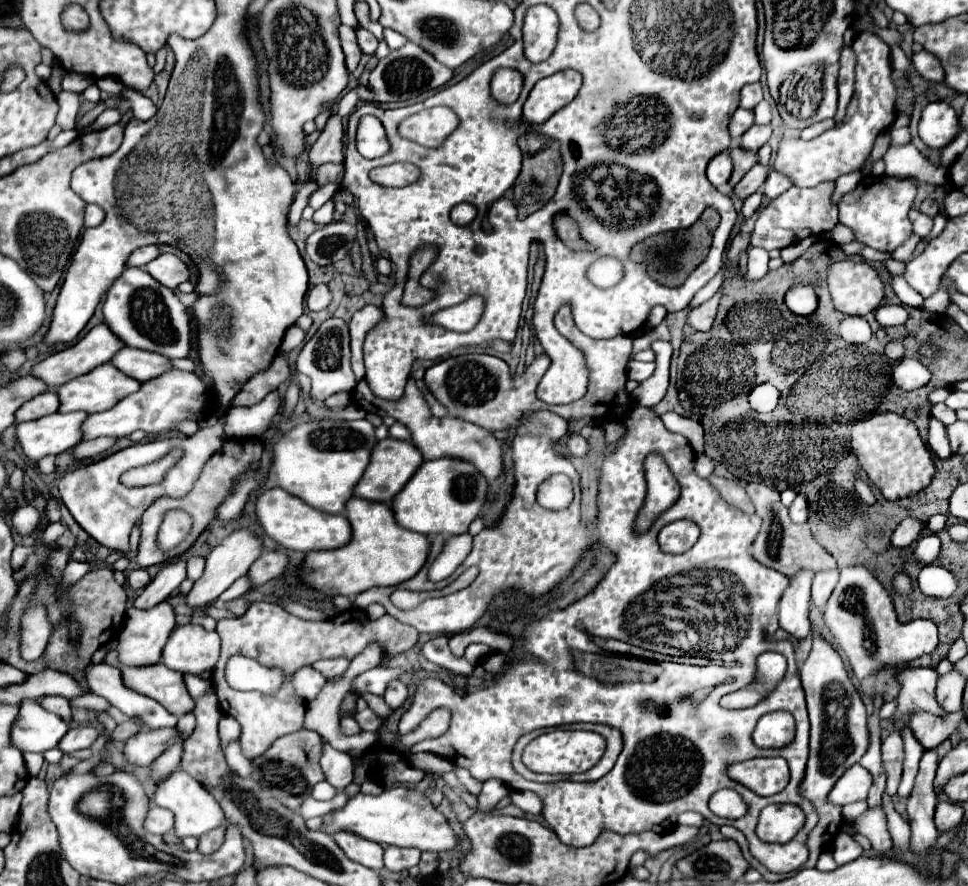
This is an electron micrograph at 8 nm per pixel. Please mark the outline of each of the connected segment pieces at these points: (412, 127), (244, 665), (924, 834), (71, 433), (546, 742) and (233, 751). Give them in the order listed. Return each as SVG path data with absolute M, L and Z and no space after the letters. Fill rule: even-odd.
M433 107L405 118L399 124L401 136L425 147L437 148L459 127L459 117L447 107Z
M233 655L229 657L225 665L225 679L229 687L237 691L259 691L259 693L271 693L279 689L279 683L283 683L283 675L275 669L267 669L261 663L255 663L249 657Z
M925 751L921 757L919 775L915 787L907 801L909 825L911 825L911 847L915 853L925 855L937 841L937 827L933 823L933 813L937 805L937 795L933 789L933 779L937 771L937 753Z
M85 411L53 413L35 421L19 423L17 437L23 453L31 461L39 461L45 455L59 455L75 447L83 439L81 425L89 415Z
M557 731L557 733L545 733L533 739L525 751L523 751L523 763L527 769L535 773L549 773L549 775L573 775L573 773L585 773L593 765L599 763L599 759L605 753L605 737L591 731Z
M231 741L225 749L223 749L229 765L233 771L237 771L241 777L249 777L251 773L255 770L255 766L252 762L252 759L245 757L239 749L239 741ZM247 771L247 773L245 773Z

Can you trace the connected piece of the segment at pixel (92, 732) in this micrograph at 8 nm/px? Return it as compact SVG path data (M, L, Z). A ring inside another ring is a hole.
M79 725L79 727L73 727L67 731L67 735L59 741L59 749L63 753L73 753L73 751L79 751L79 749L87 749L93 745L93 741L99 737L99 731L95 727L87 727L87 725Z

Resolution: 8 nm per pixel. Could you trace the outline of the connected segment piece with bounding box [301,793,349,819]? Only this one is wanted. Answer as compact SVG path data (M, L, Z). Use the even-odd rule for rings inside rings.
M337 793L333 799L329 799L329 801L315 801L313 797L309 797L303 805L301 805L301 815L305 817L305 819L309 819L309 817L315 817L315 815L327 815L327 813L331 813L331 811L337 811L337 809L343 809L345 805L343 803L347 803L349 801L349 795L345 795L345 793Z

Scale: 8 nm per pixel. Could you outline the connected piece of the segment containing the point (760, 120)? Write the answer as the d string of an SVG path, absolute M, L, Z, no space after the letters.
M761 101L753 111L755 111L755 123L757 125L767 125L771 121L771 111L769 111L767 101Z

